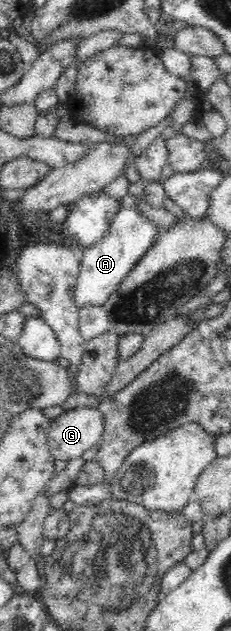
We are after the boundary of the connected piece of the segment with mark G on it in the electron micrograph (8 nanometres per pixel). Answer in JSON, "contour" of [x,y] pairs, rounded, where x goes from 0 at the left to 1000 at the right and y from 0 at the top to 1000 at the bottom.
{"contour":[[[424,645],[277,651],[225,667],[203,704],[229,726],[303,731],[355,724],[442,696],[450,666]]]}

